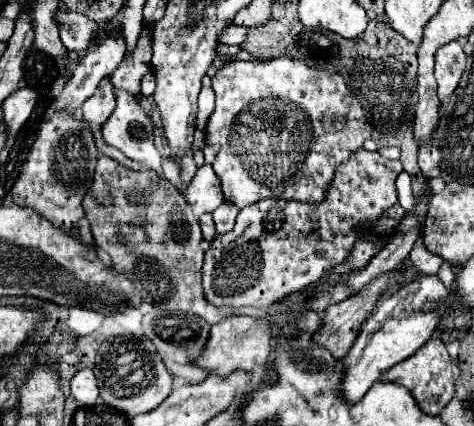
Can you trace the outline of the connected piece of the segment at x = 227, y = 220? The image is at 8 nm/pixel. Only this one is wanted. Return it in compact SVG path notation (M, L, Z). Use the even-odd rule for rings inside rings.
M223 203L219 209L213 211L213 219L215 219L215 229L217 233L227 233L233 225L235 225L235 217L237 217L239 209L231 203Z

